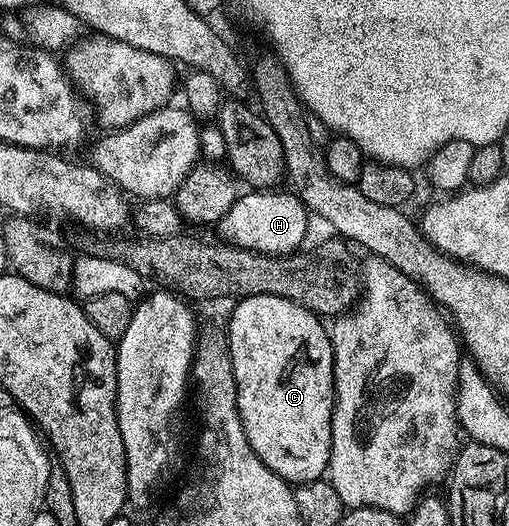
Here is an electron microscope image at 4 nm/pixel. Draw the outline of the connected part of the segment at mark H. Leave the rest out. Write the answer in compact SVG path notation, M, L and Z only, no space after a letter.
M254 189L242 193L235 205L225 213L223 227L232 245L270 255L288 255L297 250L307 232L311 214L296 193L284 194L279 189Z

